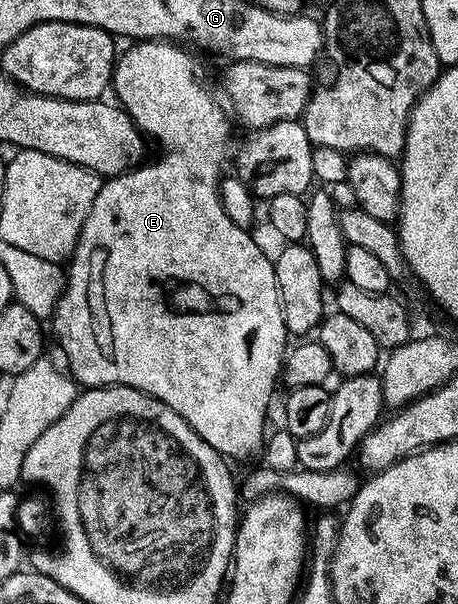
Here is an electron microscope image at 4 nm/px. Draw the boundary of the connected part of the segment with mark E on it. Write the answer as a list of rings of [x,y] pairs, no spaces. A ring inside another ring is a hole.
[[[145,40],[142,42],[135,42],[130,45],[131,49],[127,53],[120,55],[115,62],[115,71],[113,73],[113,93],[115,92],[114,99],[123,107],[129,114],[129,118],[133,118],[133,122],[138,126],[140,132],[143,133],[144,137],[150,138],[151,136],[155,140],[160,140],[163,143],[163,157],[160,158],[156,164],[150,164],[150,162],[144,162],[139,165],[138,168],[132,168],[130,172],[122,172],[120,176],[113,176],[102,181],[100,186],[100,192],[93,200],[92,208],[88,212],[88,216],[84,220],[84,225],[81,226],[80,236],[76,242],[75,250],[69,257],[69,265],[66,269],[66,288],[63,291],[63,295],[59,301],[56,302],[55,313],[53,315],[53,323],[55,322],[55,336],[59,339],[59,344],[63,347],[63,352],[67,355],[66,367],[69,369],[70,375],[74,377],[80,385],[86,386],[87,388],[102,388],[104,386],[122,386],[126,389],[136,388],[142,392],[148,392],[153,398],[157,398],[161,402],[165,402],[165,406],[169,406],[177,414],[181,414],[181,418],[185,418],[185,422],[189,422],[189,426],[193,426],[193,430],[197,430],[197,434],[201,434],[201,438],[205,438],[205,442],[209,442],[209,446],[213,446],[213,450],[217,450],[224,456],[224,458],[230,458],[232,461],[243,460],[246,456],[251,456],[260,451],[265,443],[265,431],[263,427],[267,424],[267,407],[271,404],[271,395],[275,392],[275,380],[280,379],[281,369],[283,366],[283,357],[288,351],[289,333],[285,322],[283,321],[283,307],[279,301],[279,287],[277,286],[277,278],[275,277],[275,266],[272,257],[266,256],[265,253],[259,249],[259,244],[250,235],[252,234],[248,229],[237,226],[237,222],[233,222],[233,218],[229,218],[229,214],[225,214],[225,206],[223,205],[223,199],[219,196],[219,187],[221,185],[221,177],[224,175],[223,163],[228,160],[233,152],[233,144],[231,148],[231,124],[233,125],[232,117],[229,115],[228,109],[221,103],[220,97],[210,92],[205,85],[202,84],[199,79],[203,76],[203,68],[195,61],[196,53],[188,50],[186,47],[180,46],[175,42],[168,42],[165,40]]]

